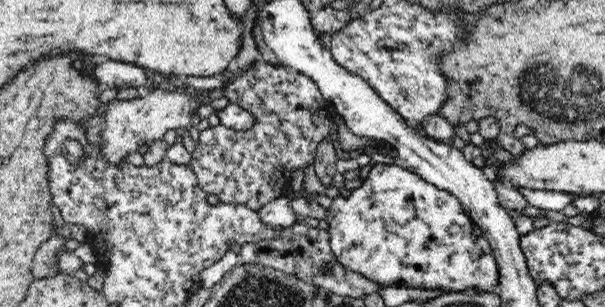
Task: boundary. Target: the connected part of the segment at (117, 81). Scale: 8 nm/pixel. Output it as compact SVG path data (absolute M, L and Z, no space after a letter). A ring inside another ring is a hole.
M104 62L96 67L95 79L102 87L118 86L118 88L130 88L130 86L145 86L146 73L143 67L124 62Z

